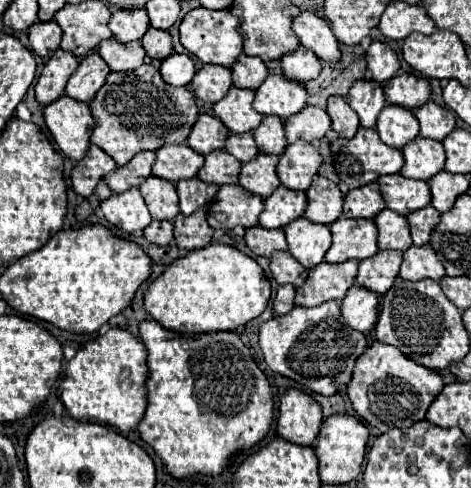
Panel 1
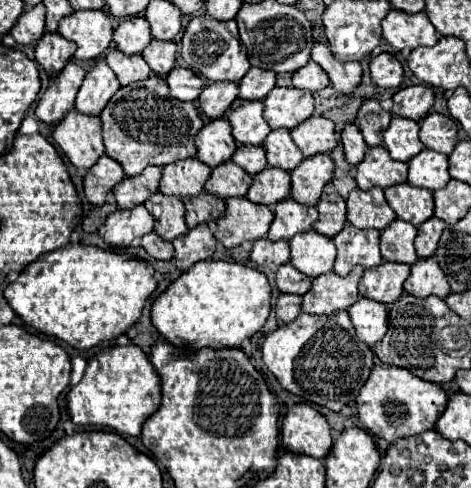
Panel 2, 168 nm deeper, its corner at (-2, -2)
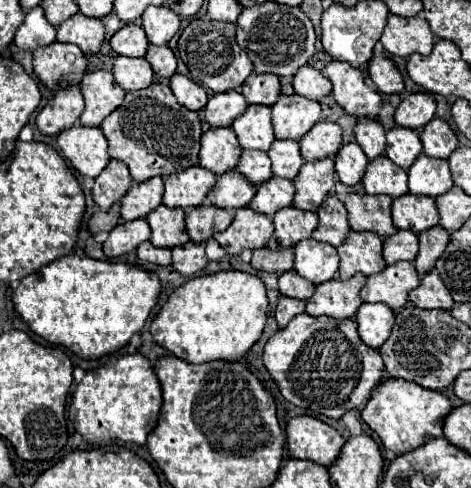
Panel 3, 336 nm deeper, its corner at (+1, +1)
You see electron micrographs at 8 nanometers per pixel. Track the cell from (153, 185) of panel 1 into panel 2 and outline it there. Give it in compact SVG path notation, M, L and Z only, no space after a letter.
M157 191L155 195L151 195L151 199L147 199L145 207L155 219L155 233L163 239L173 241L189 229L185 225L183 201L175 199L175 195L163 195L161 191Z

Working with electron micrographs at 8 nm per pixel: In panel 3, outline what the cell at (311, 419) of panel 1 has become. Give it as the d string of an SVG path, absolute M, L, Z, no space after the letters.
M296 416L286 424L286 444L292 458L332 466L344 446L338 430L312 416Z

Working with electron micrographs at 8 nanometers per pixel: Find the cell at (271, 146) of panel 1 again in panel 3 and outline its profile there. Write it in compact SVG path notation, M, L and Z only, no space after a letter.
M274 140L272 148L268 150L268 156L272 160L272 172L274 176L294 180L300 172L300 166L304 164L304 158L300 154L300 146L296 140Z

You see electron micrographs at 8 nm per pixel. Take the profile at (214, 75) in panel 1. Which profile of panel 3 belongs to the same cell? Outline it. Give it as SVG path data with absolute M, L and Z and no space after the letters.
M220 92L208 100L204 116L214 128L230 128L232 120L244 114L244 108L248 108L248 102L240 92Z

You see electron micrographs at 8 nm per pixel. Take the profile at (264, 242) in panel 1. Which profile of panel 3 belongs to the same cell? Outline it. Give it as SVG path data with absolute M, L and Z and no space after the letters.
M292 248L254 250L252 252L252 266L256 270L264 270L264 272L288 272L294 268L294 250Z

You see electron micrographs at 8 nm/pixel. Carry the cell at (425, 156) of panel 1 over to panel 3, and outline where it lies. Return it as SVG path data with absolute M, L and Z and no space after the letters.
M420 154L408 170L408 188L416 196L442 196L454 186L446 160Z

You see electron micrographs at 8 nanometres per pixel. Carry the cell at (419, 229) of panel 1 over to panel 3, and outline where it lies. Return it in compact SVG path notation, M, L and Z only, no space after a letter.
M436 226L432 230L426 230L418 238L420 238L420 254L414 260L414 264L416 264L416 270L418 270L420 278L422 278L428 270L434 270L436 260L444 254L444 248L446 248L446 244L450 240L450 234L444 228Z

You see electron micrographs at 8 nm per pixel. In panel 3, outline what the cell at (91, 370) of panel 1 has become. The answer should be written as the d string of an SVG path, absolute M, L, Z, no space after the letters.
M124 354L114 366L104 366L84 376L72 396L68 416L76 432L88 444L100 446L110 440L122 440L144 446L148 434L158 424L160 408L162 388L150 360L146 360L142 354Z

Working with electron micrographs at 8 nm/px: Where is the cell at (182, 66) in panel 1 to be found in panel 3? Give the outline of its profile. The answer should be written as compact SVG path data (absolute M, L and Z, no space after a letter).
M174 74L174 76L170 78L170 88L172 88L172 92L174 92L178 104L184 106L184 108L188 108L188 110L198 112L198 110L202 110L202 108L206 106L206 102L208 102L206 90L204 90L202 86L198 86L196 82L192 82L190 78L182 76L182 74Z

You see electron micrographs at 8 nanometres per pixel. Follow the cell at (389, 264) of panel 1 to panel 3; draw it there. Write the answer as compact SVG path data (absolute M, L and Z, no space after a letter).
M400 262L368 276L366 286L360 290L360 298L364 302L384 302L392 310L400 310L408 304L408 292L418 286L420 278L414 264Z

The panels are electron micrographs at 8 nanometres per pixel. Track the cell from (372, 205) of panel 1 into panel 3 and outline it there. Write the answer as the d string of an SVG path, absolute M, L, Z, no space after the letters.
M350 194L346 200L348 220L356 232L376 232L382 238L396 234L392 224L392 198L390 196L370 196L370 194Z

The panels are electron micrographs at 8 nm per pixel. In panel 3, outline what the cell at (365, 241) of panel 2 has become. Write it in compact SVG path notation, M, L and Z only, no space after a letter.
M350 232L348 240L338 246L340 254L340 280L348 280L354 274L372 276L386 268L382 256L382 240L374 232Z

